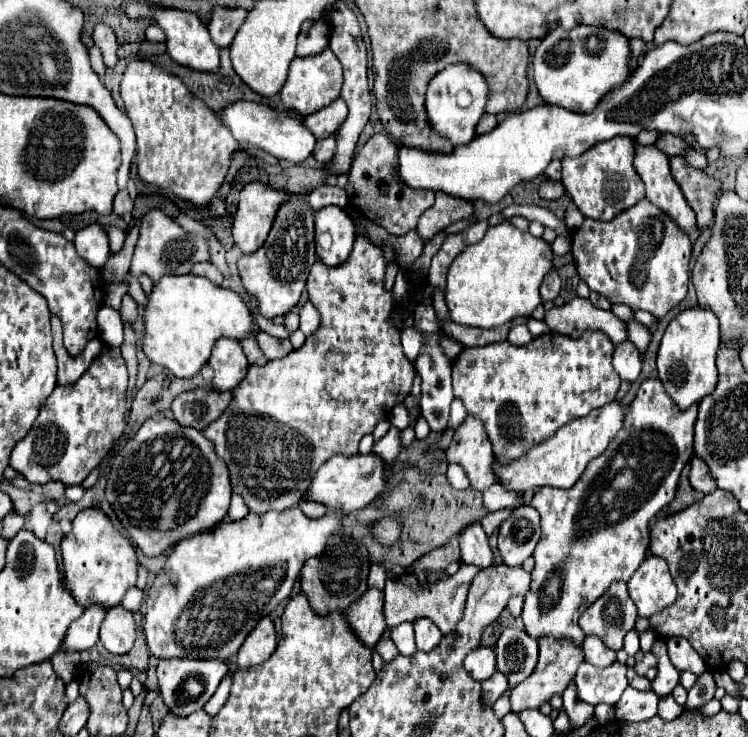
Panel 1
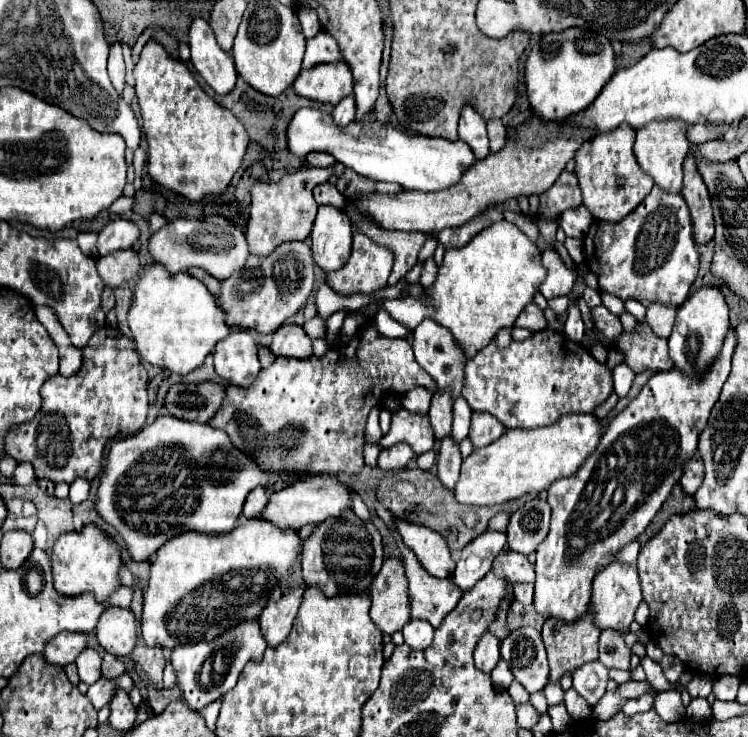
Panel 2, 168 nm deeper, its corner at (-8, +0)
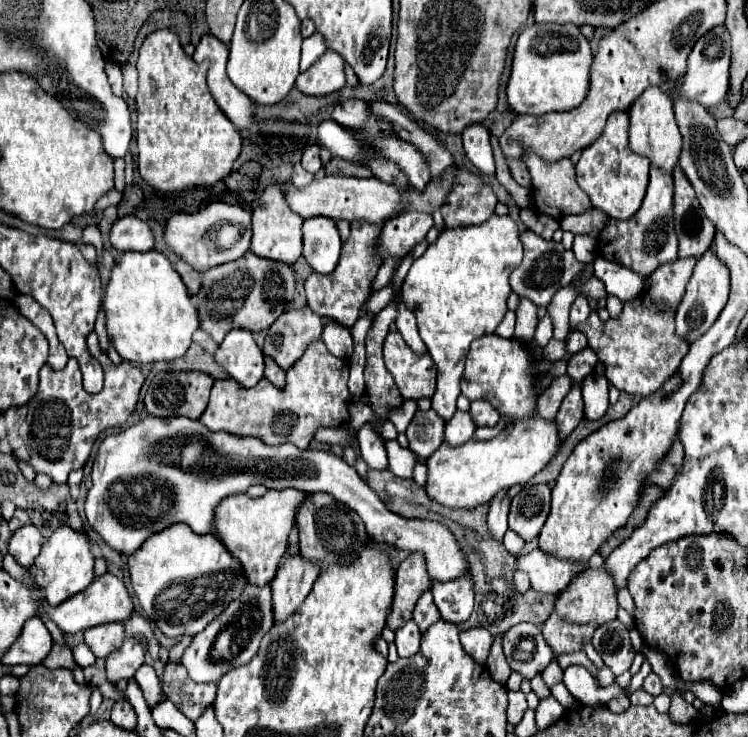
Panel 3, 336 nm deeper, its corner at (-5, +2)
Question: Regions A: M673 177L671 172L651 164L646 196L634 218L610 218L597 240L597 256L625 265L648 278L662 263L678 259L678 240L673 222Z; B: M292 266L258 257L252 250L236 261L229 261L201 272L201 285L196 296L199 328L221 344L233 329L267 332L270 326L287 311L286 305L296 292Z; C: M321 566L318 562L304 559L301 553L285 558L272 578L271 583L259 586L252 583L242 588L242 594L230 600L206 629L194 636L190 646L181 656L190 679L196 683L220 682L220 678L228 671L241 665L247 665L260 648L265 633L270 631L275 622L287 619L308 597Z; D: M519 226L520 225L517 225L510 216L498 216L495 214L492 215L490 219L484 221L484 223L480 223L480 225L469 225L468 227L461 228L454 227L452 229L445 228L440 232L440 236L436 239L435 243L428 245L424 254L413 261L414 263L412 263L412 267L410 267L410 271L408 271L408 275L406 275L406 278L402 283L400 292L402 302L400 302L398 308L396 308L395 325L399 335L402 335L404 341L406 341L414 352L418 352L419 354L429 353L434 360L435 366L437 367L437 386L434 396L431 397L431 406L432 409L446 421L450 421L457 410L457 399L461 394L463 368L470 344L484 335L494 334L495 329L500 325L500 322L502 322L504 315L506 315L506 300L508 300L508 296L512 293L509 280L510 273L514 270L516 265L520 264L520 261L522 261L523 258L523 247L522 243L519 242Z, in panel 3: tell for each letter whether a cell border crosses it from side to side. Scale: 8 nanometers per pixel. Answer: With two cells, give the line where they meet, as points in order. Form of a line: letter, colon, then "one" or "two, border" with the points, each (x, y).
A: one
B: one
C: two, border (271, 583), (271, 603), (275, 621)
D: two, border (402, 300), (413, 314), (419, 337), (424, 343), (427, 352)

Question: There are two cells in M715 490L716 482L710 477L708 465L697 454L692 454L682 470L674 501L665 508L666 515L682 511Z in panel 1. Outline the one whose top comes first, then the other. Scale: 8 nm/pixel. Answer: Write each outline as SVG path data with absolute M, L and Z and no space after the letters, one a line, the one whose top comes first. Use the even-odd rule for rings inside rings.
M697 454L690 457L689 484L695 491L708 494L716 490L716 482L710 477L708 465Z
M687 462L682 470L674 501L671 501L669 506L665 508L666 515L682 511L682 509L689 507L689 505L693 505L693 503L697 503L697 501L704 497L704 494L690 487L688 478L689 470L690 462Z

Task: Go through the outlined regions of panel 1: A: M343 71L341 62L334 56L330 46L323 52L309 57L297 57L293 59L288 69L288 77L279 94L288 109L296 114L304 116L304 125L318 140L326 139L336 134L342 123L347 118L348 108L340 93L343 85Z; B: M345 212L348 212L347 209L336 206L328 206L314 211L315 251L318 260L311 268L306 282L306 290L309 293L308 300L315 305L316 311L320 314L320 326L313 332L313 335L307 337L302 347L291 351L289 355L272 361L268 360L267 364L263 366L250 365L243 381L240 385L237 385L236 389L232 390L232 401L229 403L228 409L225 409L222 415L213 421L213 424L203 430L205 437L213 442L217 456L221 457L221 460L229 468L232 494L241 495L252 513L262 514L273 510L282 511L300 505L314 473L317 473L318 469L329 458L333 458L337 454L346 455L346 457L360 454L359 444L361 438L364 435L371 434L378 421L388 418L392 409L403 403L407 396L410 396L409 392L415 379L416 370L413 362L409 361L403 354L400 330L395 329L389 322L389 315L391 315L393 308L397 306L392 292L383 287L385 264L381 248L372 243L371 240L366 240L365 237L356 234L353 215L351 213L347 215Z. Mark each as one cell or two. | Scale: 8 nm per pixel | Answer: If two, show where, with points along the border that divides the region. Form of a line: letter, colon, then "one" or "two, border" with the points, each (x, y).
A: two, border (339, 98), (335, 98), (325, 106), (304, 116)
B: two, border (356, 234), (348, 256), (340, 264), (328, 266), (317, 260)

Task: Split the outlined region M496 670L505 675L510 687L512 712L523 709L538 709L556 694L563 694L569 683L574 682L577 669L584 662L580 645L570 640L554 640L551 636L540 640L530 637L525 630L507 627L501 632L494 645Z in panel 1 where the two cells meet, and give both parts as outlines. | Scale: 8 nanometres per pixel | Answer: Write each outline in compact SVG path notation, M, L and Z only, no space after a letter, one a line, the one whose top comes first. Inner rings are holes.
M507 627L494 645L496 670L505 675L510 689L530 677L538 663L538 639L525 630Z
M544 636L538 640L538 663L536 668L523 682L510 689L512 712L520 713L523 709L538 709L548 703L556 694L563 694L569 683L574 682L577 669L584 662L584 653L580 645L570 640L554 640Z

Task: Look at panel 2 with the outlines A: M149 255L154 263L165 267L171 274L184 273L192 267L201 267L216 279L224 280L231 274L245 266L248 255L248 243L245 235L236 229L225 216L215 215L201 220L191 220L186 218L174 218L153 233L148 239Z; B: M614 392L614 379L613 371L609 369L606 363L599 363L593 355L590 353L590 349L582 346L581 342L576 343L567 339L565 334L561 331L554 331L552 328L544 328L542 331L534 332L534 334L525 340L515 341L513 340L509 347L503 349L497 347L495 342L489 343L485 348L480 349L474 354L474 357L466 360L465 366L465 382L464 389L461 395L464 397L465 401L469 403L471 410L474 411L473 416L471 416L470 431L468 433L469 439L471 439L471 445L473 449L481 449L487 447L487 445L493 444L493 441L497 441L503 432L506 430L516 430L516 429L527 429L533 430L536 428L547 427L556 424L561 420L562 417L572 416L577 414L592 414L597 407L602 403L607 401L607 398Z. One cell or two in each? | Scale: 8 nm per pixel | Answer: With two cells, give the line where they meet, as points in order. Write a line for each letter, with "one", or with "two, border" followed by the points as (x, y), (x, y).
A: one
B: two, border (474, 412), (486, 411), (492, 414), (506, 429)

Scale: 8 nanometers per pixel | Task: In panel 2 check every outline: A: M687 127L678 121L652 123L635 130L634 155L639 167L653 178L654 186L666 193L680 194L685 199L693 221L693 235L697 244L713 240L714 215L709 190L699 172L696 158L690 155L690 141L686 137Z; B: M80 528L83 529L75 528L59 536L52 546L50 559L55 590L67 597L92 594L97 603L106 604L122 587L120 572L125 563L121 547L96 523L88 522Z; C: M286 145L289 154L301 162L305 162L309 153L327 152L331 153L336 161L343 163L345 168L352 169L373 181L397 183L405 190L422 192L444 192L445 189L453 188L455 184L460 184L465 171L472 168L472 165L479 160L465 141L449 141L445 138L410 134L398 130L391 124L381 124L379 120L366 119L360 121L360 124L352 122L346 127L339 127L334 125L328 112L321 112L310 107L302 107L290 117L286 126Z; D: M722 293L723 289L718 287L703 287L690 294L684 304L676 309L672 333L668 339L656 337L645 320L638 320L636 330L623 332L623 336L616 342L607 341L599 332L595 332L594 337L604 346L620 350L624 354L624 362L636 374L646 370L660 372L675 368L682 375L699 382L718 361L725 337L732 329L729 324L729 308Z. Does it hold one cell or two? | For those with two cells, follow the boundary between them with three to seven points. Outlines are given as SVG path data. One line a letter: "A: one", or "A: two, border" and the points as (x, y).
A: two, border (689, 153), (683, 159), (681, 165), (682, 186), (680, 193)
B: one
C: one
D: two, border (668, 339), (667, 353), (672, 361), (673, 368)

